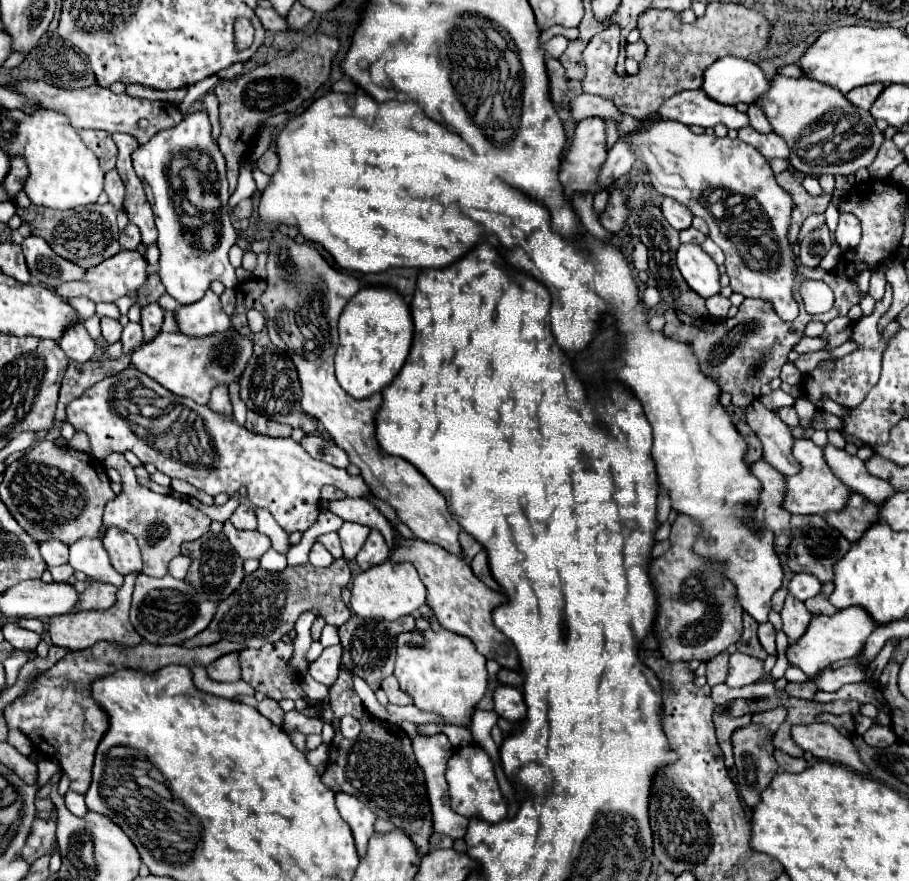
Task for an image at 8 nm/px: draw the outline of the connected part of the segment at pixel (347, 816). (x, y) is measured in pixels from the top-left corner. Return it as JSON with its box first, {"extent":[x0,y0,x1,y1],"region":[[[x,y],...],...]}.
{"extent":[336,794,376,858],"region":[[[336,794],[336,808],[338,808],[340,816],[352,828],[358,856],[364,858],[368,840],[374,834],[376,814],[372,814],[372,810],[368,810],[358,798],[352,798],[350,794]]]}

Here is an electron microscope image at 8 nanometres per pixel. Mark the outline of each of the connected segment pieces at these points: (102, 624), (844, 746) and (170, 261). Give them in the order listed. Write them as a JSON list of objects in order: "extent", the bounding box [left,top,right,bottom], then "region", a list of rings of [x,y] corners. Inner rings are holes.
[{"extent":[48,572,142,650],"region":[[[132,572],[126,576],[124,586],[118,590],[116,594],[116,604],[108,610],[82,610],[82,612],[70,612],[70,614],[60,614],[60,616],[52,616],[48,620],[48,634],[52,638],[52,644],[56,646],[66,646],[70,650],[84,650],[88,646],[92,646],[98,640],[108,640],[108,642],[118,642],[118,644],[126,644],[126,646],[136,646],[142,642],[140,634],[134,630],[134,626],[128,620],[128,612],[130,612],[130,596],[134,590],[134,580],[136,580],[138,572]]]},{"extent":[792,724,868,772],"region":[[[810,724],[810,726],[792,726],[792,740],[814,754],[818,760],[840,762],[856,772],[868,772],[862,764],[852,740],[840,734],[832,724]]]},{"extent":[132,110,238,304],"region":[[[206,110],[192,112],[172,130],[158,132],[150,142],[136,148],[136,152],[132,154],[132,160],[134,160],[134,170],[146,188],[148,202],[154,210],[156,228],[158,228],[158,248],[160,248],[160,270],[158,270],[158,274],[166,286],[166,292],[170,296],[174,296],[180,304],[192,304],[204,296],[204,292],[208,290],[212,280],[220,280],[226,288],[234,288],[238,284],[238,280],[236,280],[236,268],[228,260],[228,250],[236,242],[236,230],[228,218],[228,196],[230,196],[230,192],[228,192],[228,182],[224,176],[224,156],[210,138],[208,112]],[[190,150],[206,152],[214,160],[216,172],[220,178],[220,202],[222,202],[220,234],[218,234],[218,242],[216,242],[216,246],[212,246],[212,250],[200,248],[200,244],[192,242],[188,232],[184,232],[184,224],[180,222],[180,216],[176,214],[176,206],[174,206],[174,188],[168,182],[170,162],[176,158],[176,154],[186,154]]]}]

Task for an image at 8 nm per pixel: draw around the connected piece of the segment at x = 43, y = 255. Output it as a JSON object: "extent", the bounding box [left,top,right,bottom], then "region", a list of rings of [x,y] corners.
{"extent":[22,236,86,288],"region":[[[28,236],[22,242],[22,250],[34,282],[40,282],[42,286],[54,288],[66,280],[80,280],[86,272],[84,268],[54,254],[48,242],[40,236]]]}

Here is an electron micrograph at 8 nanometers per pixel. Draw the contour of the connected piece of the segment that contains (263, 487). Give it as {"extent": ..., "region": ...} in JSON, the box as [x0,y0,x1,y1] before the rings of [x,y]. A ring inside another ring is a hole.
{"extent":[66,368,370,534],"region":[[[126,368],[120,374],[106,376],[90,386],[80,398],[68,404],[66,422],[70,422],[76,432],[88,434],[94,458],[106,458],[112,452],[132,450],[142,464],[152,462],[166,476],[186,480],[210,496],[220,492],[228,492],[232,496],[240,486],[248,486],[250,502],[258,508],[268,508],[288,534],[296,530],[304,532],[317,520],[320,488],[324,484],[338,486],[348,494],[348,498],[362,498],[364,494],[370,494],[360,476],[350,476],[346,470],[312,458],[292,438],[268,438],[248,432],[238,426],[234,418],[220,418],[220,414],[212,414],[212,410],[206,410],[206,406],[200,406],[190,398],[174,396],[136,368]],[[128,382],[140,382],[158,396],[170,398],[176,406],[188,410],[188,414],[168,412],[152,418],[138,414],[130,416],[124,410],[124,392],[128,392]]]}

